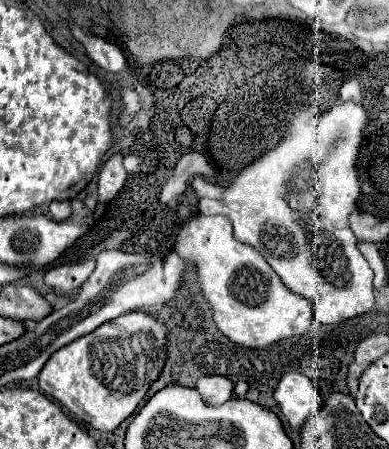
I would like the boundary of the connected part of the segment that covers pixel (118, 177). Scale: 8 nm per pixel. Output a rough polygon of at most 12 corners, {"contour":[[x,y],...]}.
{"contour":[[110,156],[98,174],[98,198],[108,204],[122,190],[122,156]]}

